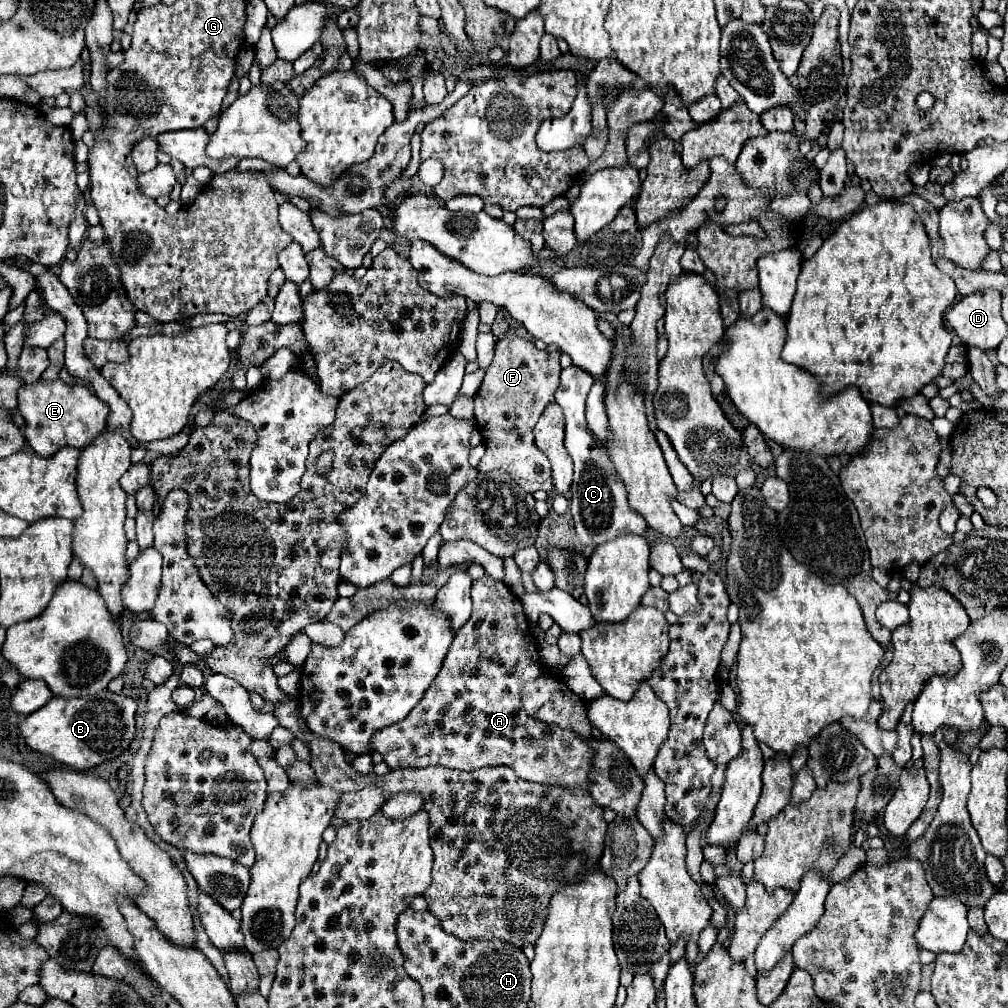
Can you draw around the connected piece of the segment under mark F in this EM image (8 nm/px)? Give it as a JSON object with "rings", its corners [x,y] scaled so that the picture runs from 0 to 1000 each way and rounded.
{"rings":[[[504,332],[493,338],[491,354],[471,390],[471,418],[481,441],[481,451],[473,467],[485,469],[489,465],[501,465],[509,477],[525,489],[549,485],[547,459],[531,441],[529,424],[541,404],[551,396],[555,370],[557,362],[553,348],[535,348],[529,339],[514,333]]]}

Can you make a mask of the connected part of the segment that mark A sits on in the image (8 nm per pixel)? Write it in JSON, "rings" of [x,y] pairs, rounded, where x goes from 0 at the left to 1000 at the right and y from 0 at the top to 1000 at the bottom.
{"rings":[[[477,572],[473,576],[469,576],[467,580],[467,594],[469,594],[469,610],[467,614],[459,620],[459,624],[455,624],[455,628],[451,628],[451,634],[445,642],[445,648],[441,652],[441,658],[436,666],[436,670],[432,672],[432,680],[428,680],[428,684],[424,684],[424,688],[420,689],[420,695],[396,717],[392,719],[386,719],[384,723],[378,723],[374,729],[372,729],[372,745],[376,745],[382,753],[382,757],[388,761],[388,763],[398,763],[398,761],[426,761],[426,759],[438,759],[438,761],[443,761],[443,763],[457,763],[457,765],[471,765],[475,761],[485,761],[485,759],[501,759],[505,763],[509,763],[517,773],[521,775],[527,775],[527,777],[539,777],[539,779],[555,779],[555,781],[566,781],[566,783],[578,783],[582,785],[584,783],[584,765],[586,765],[586,753],[588,753],[588,743],[586,743],[586,737],[578,731],[574,731],[574,727],[570,727],[568,723],[563,723],[563,735],[561,735],[561,723],[557,723],[555,719],[545,719],[545,717],[539,717],[539,715],[533,715],[529,711],[525,711],[517,699],[517,682],[521,676],[525,674],[531,674],[537,670],[537,654],[535,654],[535,648],[533,648],[533,638],[531,634],[527,632],[525,628],[525,618],[523,618],[523,612],[519,608],[519,600],[517,596],[507,588],[507,584],[497,578],[497,576],[491,576],[487,572]]]}

